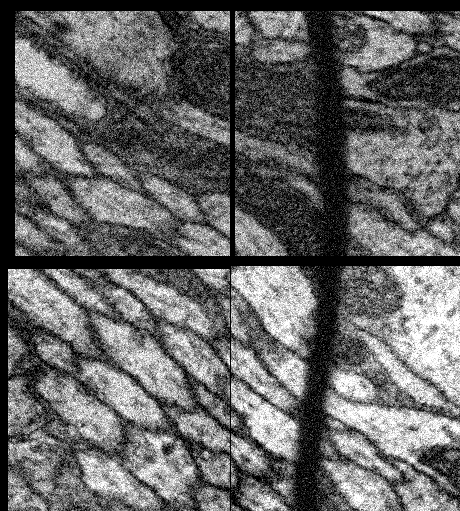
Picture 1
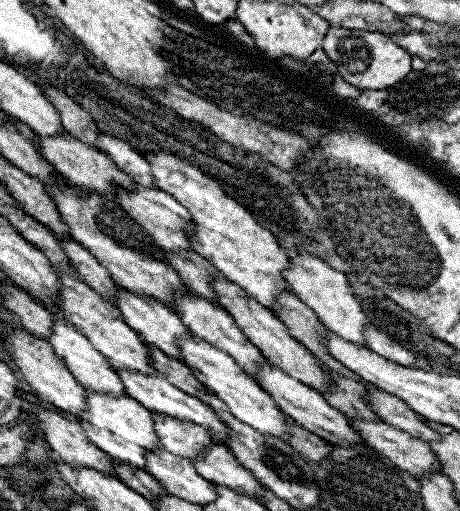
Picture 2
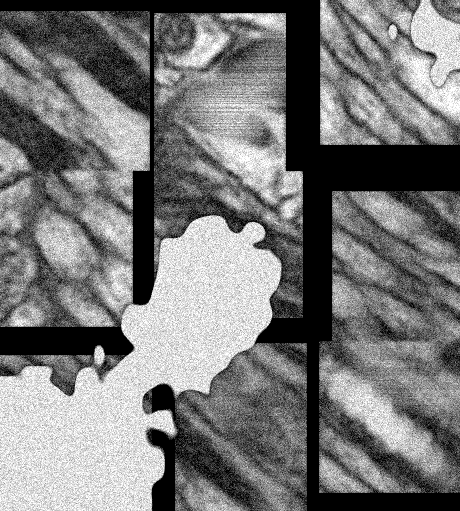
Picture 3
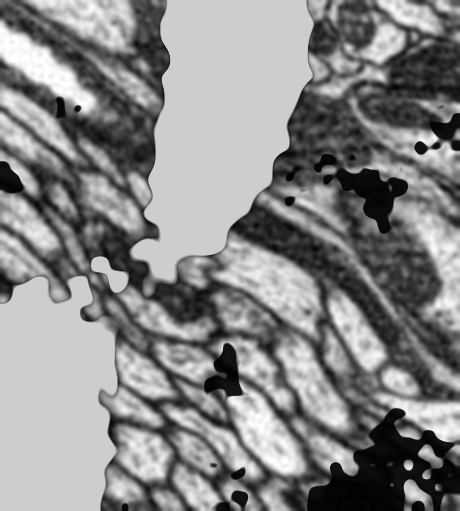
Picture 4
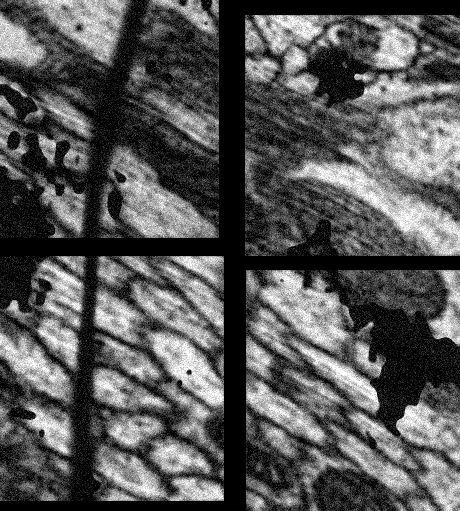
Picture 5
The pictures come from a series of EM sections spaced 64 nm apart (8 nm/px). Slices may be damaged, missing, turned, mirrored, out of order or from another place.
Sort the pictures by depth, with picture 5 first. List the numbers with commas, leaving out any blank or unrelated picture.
5, 2, 1, 4, 3

